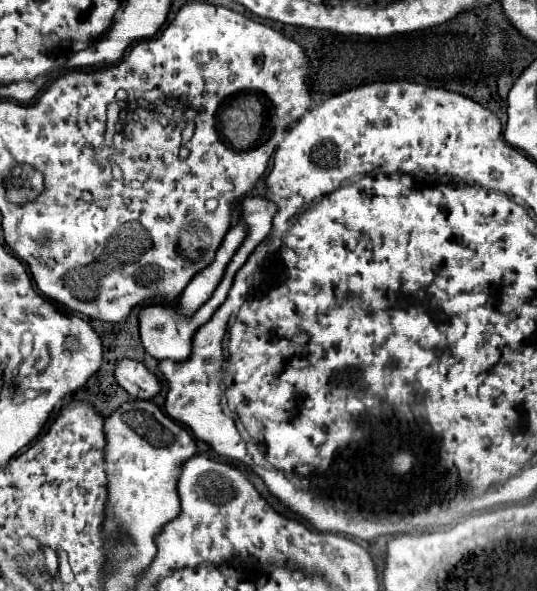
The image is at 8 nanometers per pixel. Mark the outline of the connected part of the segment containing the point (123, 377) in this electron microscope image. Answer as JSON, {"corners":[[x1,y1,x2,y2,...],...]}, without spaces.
{"corners":[[123,359,115,367,117,383,133,397,133,399,153,399,161,393,161,381,139,361]]}

